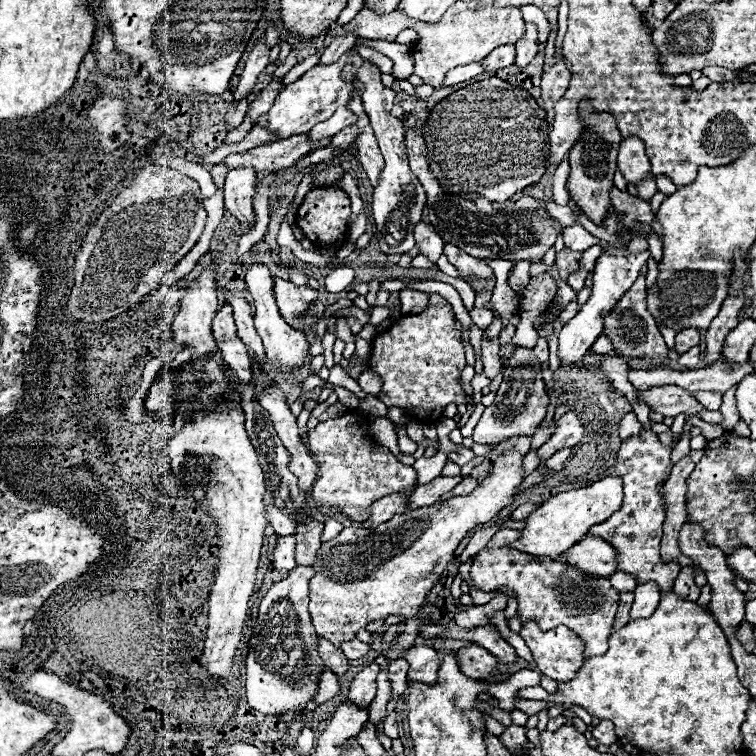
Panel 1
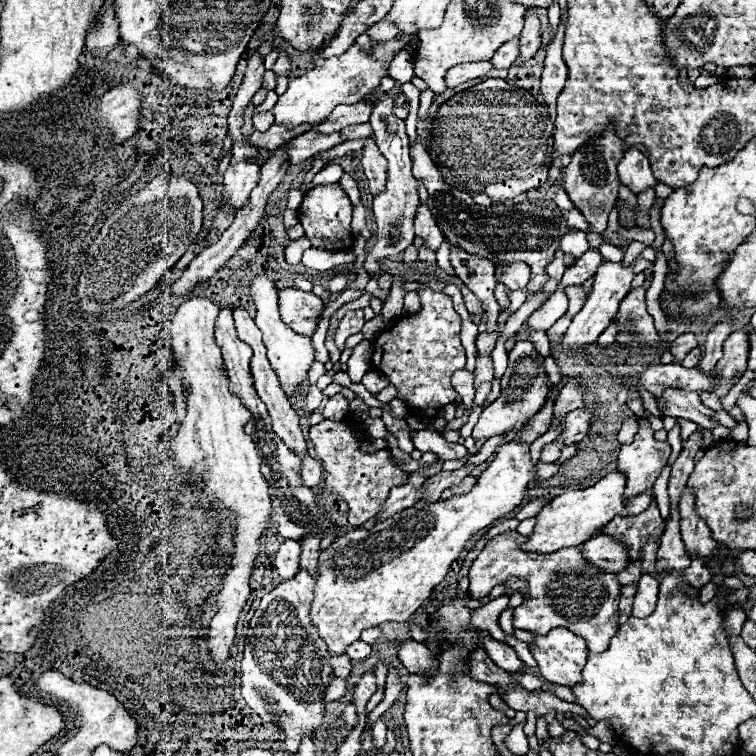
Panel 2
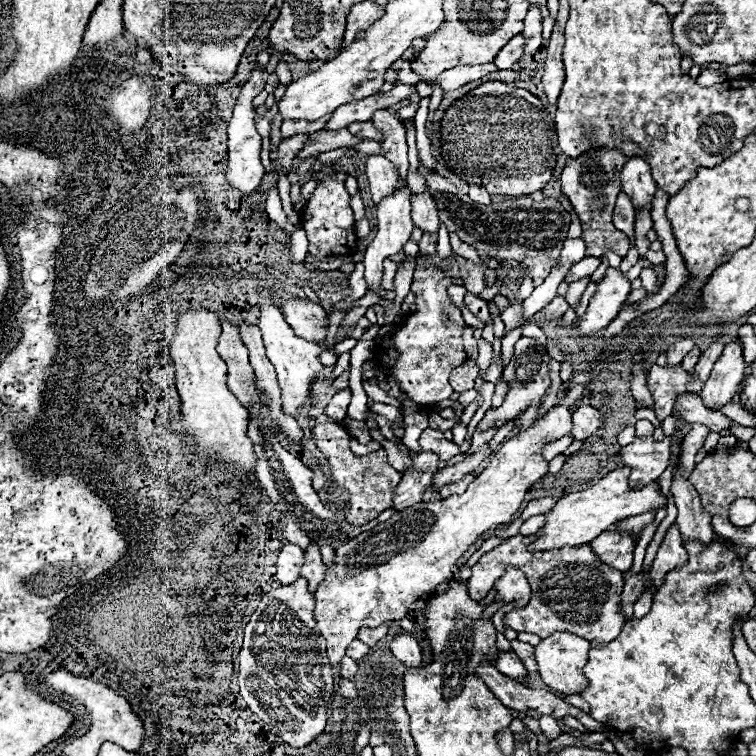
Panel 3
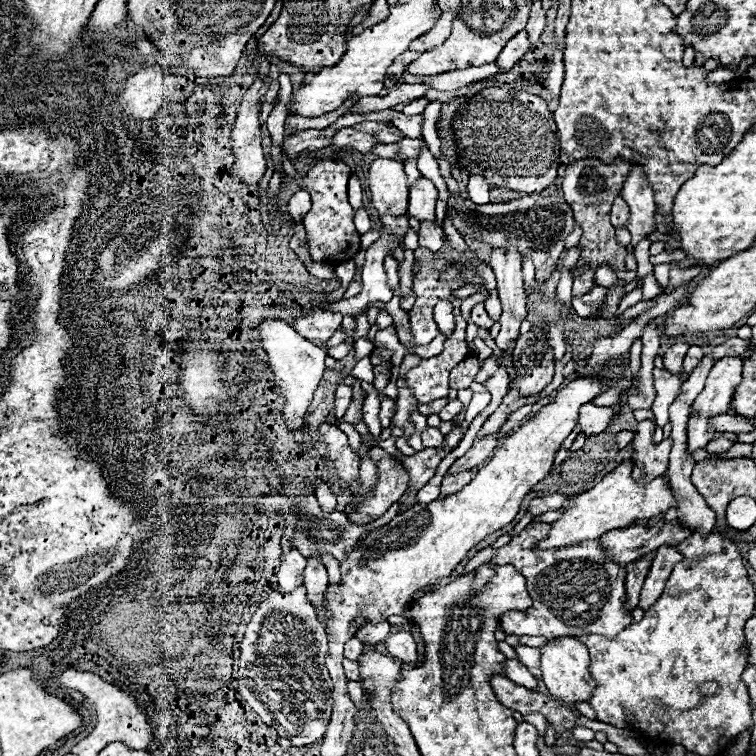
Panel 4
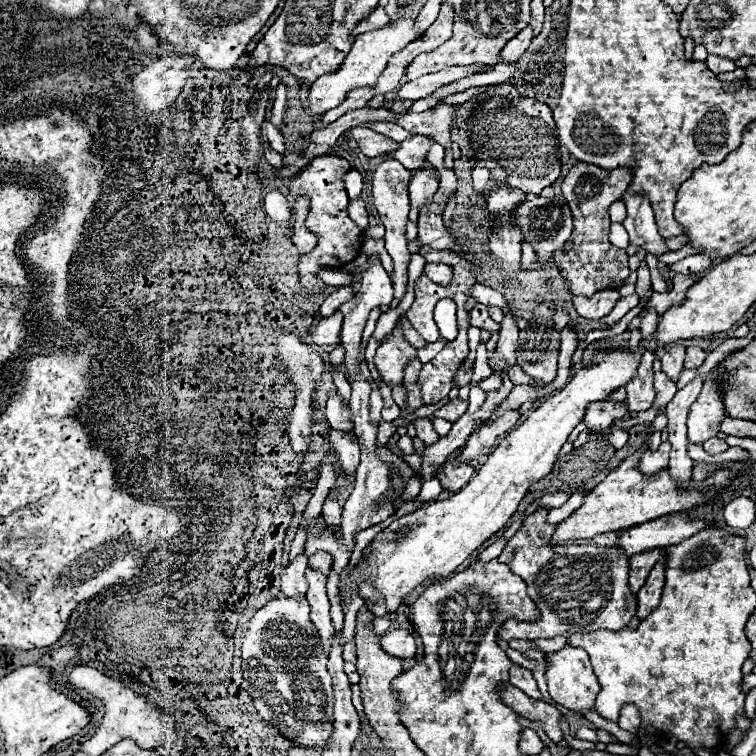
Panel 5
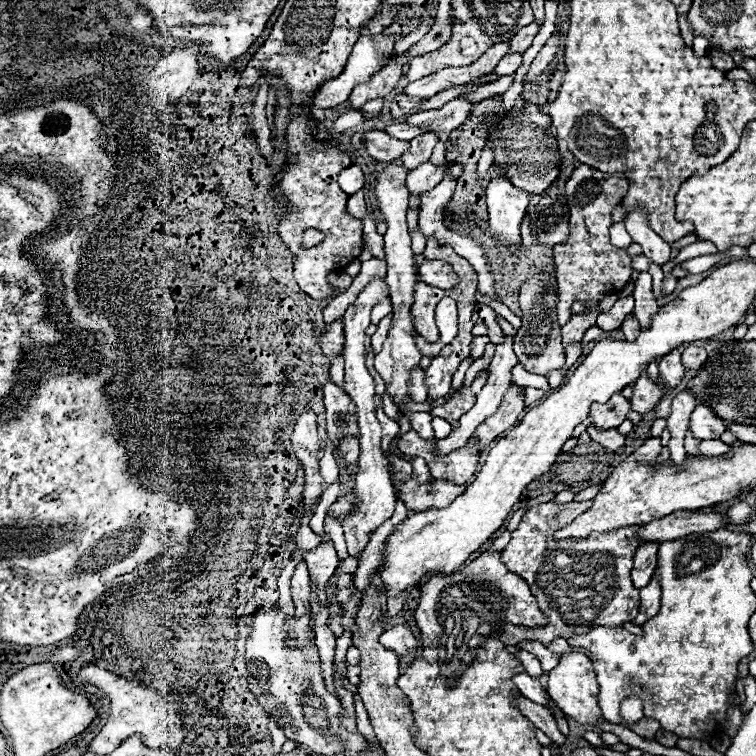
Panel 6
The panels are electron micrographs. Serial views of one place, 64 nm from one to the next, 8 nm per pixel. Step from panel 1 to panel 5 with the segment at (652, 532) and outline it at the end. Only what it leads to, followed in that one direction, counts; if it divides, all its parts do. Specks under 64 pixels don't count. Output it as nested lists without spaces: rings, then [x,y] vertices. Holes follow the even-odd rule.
[[[658,450],[658,452],[646,452],[640,460],[640,470],[644,474],[656,474],[660,470],[668,468],[668,450]]]

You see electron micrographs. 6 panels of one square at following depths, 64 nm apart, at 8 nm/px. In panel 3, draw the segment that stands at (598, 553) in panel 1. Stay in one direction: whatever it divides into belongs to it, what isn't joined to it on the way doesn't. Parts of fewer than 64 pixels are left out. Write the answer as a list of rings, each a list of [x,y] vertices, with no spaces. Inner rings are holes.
[[[606,530],[596,540],[592,540],[590,546],[604,564],[620,572],[626,572],[632,566],[636,542],[638,542],[638,536],[628,536],[628,532]]]

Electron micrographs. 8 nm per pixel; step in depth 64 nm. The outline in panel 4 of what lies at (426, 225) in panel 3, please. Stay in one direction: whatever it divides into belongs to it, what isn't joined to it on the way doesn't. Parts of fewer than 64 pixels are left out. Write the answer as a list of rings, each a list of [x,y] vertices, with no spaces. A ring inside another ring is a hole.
[[[418,178],[416,184],[410,188],[410,208],[408,214],[416,216],[420,222],[424,220],[434,220],[434,208],[436,208],[436,198],[438,190],[428,178]]]

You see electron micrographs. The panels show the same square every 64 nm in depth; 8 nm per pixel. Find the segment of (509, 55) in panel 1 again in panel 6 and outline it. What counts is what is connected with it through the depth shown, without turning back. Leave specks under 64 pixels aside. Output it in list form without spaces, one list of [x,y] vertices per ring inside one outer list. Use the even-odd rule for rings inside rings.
[[[536,22],[524,26],[524,28],[512,38],[512,48],[510,48],[510,52],[514,54],[514,52],[524,52],[526,48],[530,48],[534,36],[538,34],[538,30],[540,30],[540,24],[536,24]]]

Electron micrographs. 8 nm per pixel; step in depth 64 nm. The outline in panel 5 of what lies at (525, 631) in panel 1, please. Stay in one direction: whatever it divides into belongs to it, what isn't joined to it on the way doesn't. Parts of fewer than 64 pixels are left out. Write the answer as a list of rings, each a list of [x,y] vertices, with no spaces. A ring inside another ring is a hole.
[[[564,646],[560,652],[548,654],[548,660],[550,660],[550,666],[546,668],[546,680],[548,680],[548,692],[550,692],[552,700],[578,716],[584,716],[586,710],[594,710],[596,692],[600,690],[600,686],[592,672],[588,654],[582,648]]]

